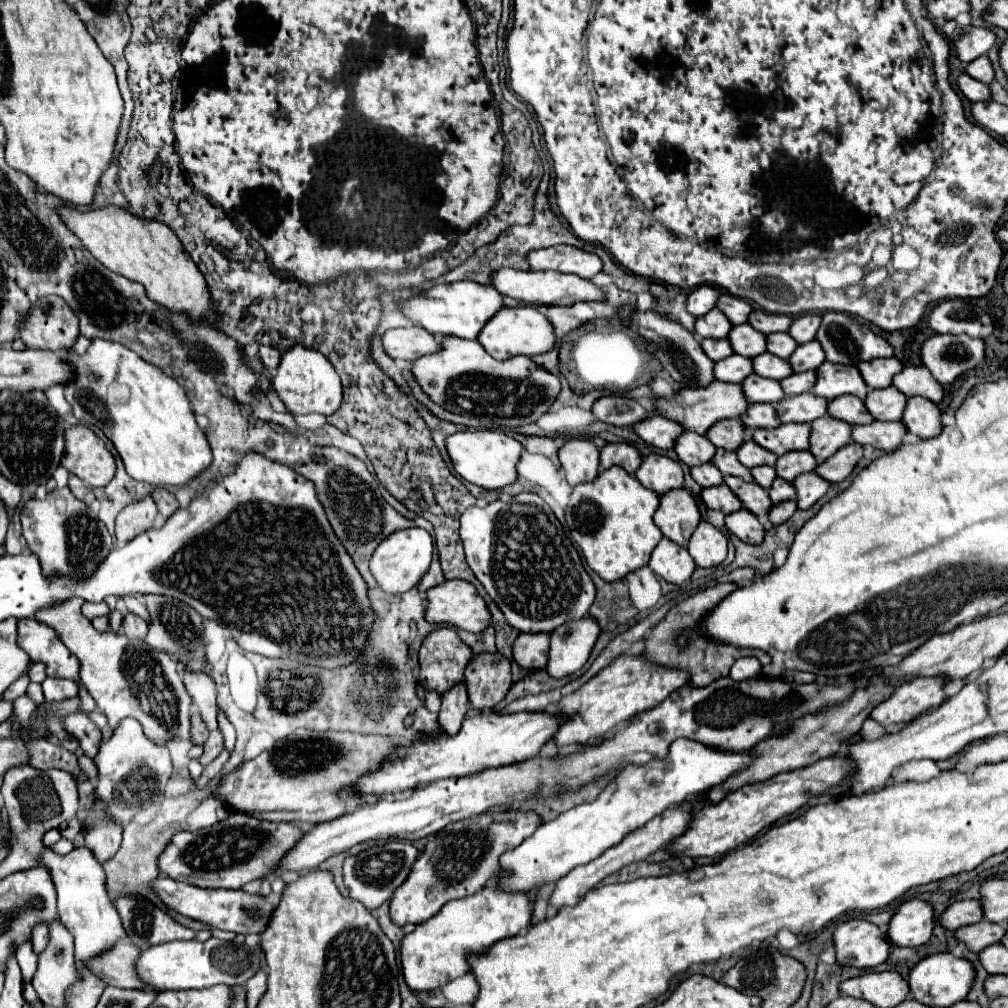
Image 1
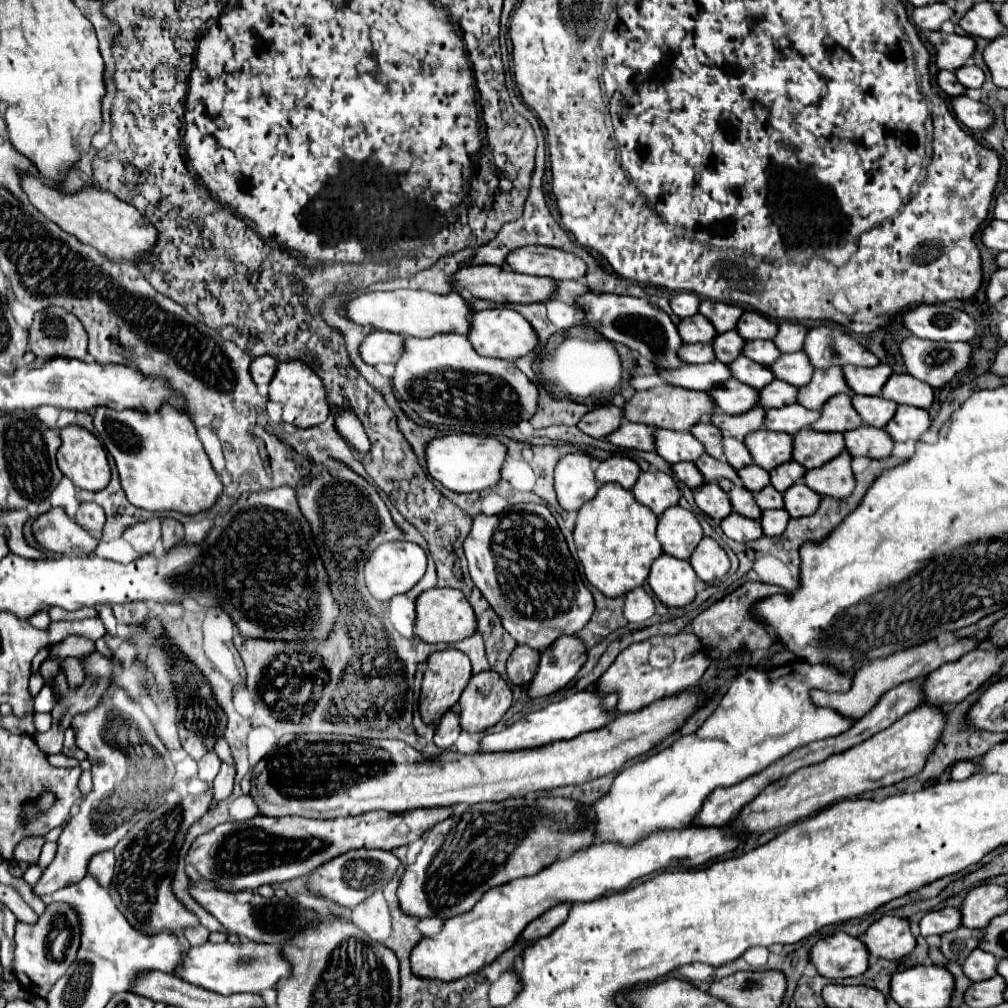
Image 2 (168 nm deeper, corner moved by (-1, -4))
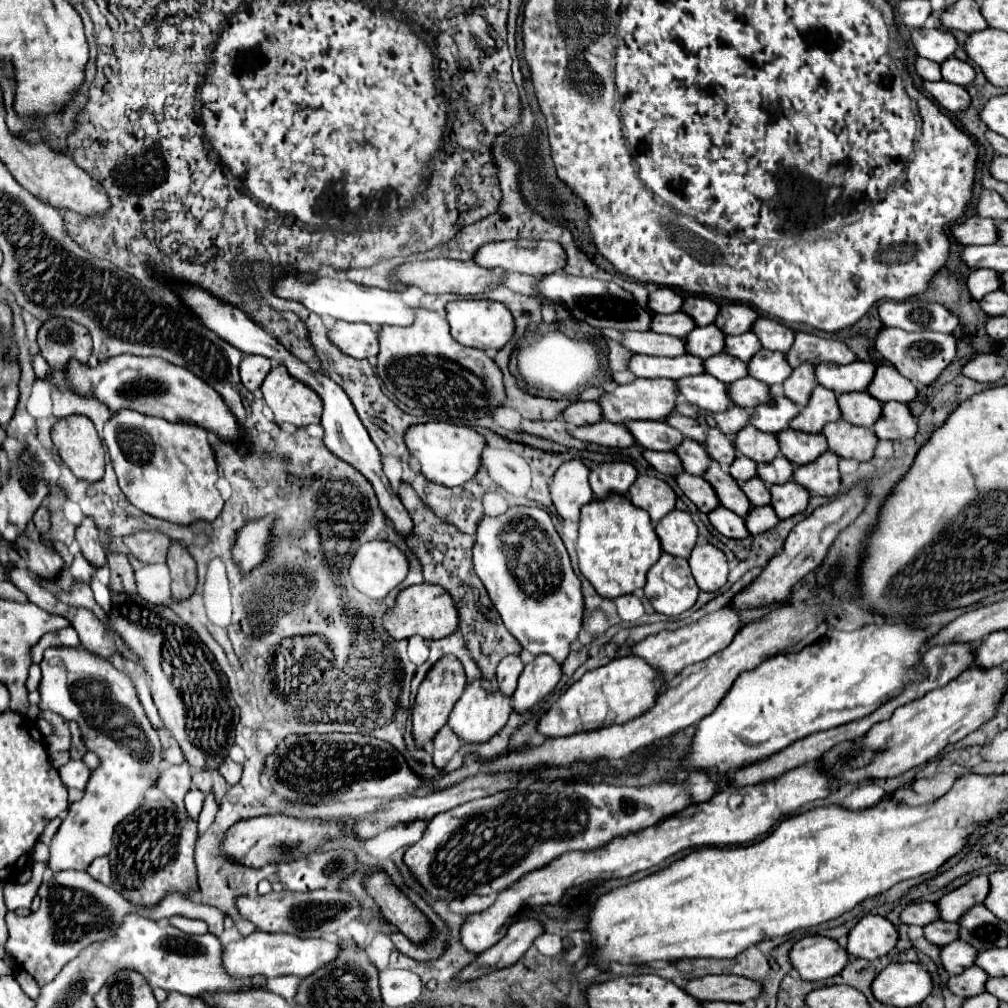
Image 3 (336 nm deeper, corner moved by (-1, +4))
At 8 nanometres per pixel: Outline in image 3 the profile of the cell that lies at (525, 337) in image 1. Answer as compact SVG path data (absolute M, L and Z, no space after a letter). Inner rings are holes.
M458 300L450 302L446 306L448 312L448 324L450 324L450 334L458 344L478 348L478 350L500 350L504 344L508 344L514 336L514 324L512 324L512 314L504 308L504 304L494 302L494 300Z

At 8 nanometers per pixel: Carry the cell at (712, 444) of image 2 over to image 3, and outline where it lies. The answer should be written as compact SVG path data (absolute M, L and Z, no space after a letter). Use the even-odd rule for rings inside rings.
M672 414L672 416L666 416L662 422L666 422L666 424L670 424L672 428L676 428L676 430L680 430L682 432L682 436L686 436L686 438L692 438L692 440L696 440L696 442L704 442L704 436L706 436L706 430L704 430L704 426L700 426L696 420L692 420L692 418L686 418L686 416L680 416L680 414Z

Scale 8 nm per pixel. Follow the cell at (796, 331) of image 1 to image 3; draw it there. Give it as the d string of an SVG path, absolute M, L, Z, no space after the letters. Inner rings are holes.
M756 318L752 332L758 336L762 348L772 352L788 352L794 340L794 332L772 318Z

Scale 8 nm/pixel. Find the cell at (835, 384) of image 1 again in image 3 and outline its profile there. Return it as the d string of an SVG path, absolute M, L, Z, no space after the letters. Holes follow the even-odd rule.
M802 364L784 380L784 396L804 408L814 386L816 380L812 380L812 364Z

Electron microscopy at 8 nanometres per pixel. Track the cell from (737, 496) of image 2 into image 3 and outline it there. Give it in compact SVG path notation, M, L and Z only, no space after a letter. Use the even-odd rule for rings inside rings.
M712 464L708 466L708 470L702 474L704 480L710 482L710 486L714 488L720 504L728 510L732 510L734 514L738 516L746 516L748 510L750 510L750 504L748 504L748 498L740 492L740 486L736 480L732 480L728 476L726 470L720 468L720 464Z

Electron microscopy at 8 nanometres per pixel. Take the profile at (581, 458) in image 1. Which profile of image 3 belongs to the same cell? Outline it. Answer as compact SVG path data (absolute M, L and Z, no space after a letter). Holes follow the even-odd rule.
M574 458L564 462L550 484L552 504L562 520L578 522L580 508L592 500L592 488L588 488L588 468L582 460Z

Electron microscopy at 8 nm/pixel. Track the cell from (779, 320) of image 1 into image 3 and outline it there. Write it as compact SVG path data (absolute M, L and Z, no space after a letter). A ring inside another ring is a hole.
M724 304L724 306L720 306L714 324L724 334L736 336L736 334L750 332L752 320L756 320L756 318L758 318L758 314L744 304Z

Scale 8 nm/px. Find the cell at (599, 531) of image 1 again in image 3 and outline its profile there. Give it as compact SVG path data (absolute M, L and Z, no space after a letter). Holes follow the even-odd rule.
M616 496L616 500L592 500L582 508L576 552L584 578L602 598L614 600L632 594L646 584L646 572L658 562L662 548L648 514L642 508L632 506L626 496Z

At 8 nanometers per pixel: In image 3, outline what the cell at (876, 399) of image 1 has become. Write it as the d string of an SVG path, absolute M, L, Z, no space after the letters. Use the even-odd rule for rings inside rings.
M866 392L840 394L836 400L838 400L842 420L854 426L870 428L876 422L876 416L880 416L880 402L872 400Z

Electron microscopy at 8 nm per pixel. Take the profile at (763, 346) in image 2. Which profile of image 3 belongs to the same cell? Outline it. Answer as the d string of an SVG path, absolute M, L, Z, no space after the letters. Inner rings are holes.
M746 332L744 336L726 336L724 340L724 352L742 362L748 362L756 350L760 350L760 342L752 336L752 332Z

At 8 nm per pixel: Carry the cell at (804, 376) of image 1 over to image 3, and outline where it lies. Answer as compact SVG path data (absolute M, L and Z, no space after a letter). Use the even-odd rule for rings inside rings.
M744 378L744 380L736 380L734 384L730 384L726 394L732 404L750 410L750 408L756 408L756 404L760 404L760 400L768 400L770 390L764 388L764 384L760 384L758 380Z

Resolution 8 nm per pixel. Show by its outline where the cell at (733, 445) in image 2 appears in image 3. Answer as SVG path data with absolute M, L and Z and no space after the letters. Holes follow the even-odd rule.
M706 428L706 442L704 448L712 460L718 464L730 466L736 458L736 452L732 452L732 438L724 436L718 428Z

